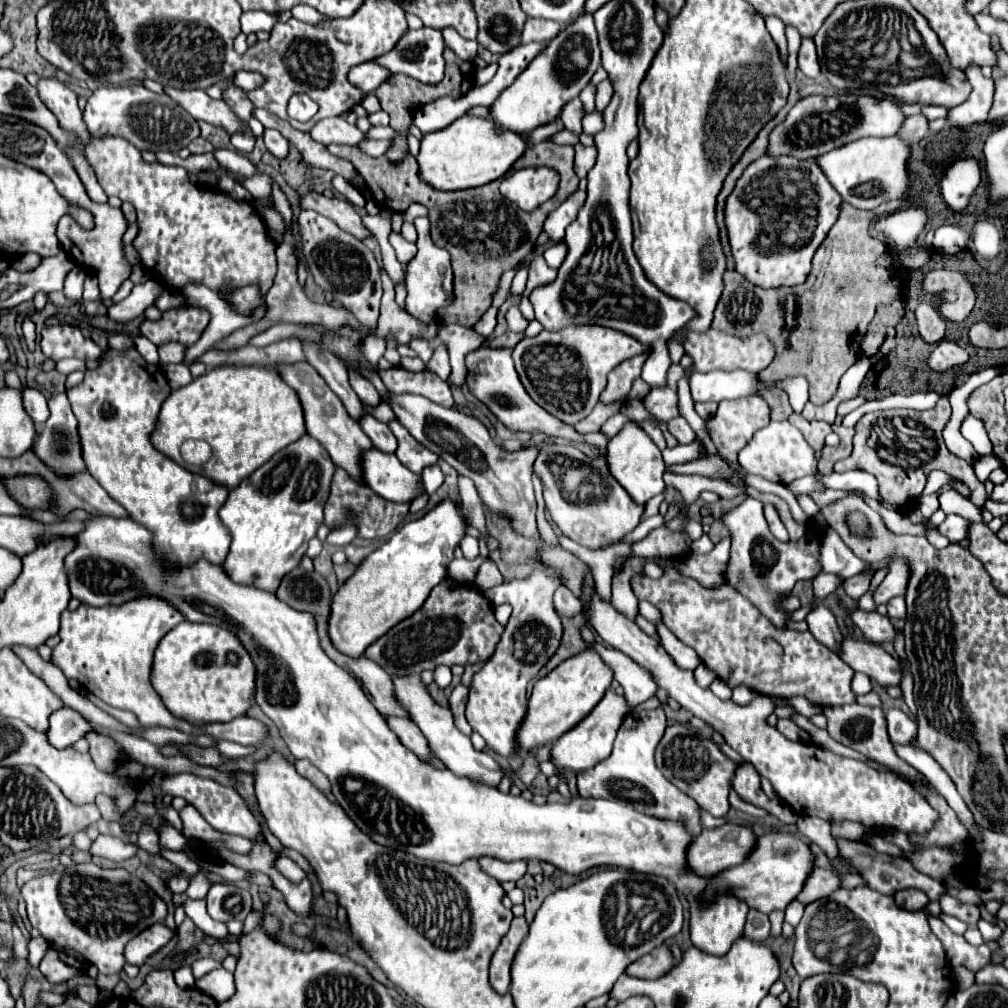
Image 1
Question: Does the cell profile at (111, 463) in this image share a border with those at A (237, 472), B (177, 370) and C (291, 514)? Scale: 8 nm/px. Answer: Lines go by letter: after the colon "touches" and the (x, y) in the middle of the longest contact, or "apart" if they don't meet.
A: touches (153, 432)
B: touches (166, 378)
C: touches (226, 526)

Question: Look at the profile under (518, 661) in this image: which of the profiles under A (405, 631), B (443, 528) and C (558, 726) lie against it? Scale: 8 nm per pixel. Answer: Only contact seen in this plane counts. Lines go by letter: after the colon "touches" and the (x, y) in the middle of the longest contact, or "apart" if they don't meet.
A: touches (496, 645)
B: apart
C: touches (520, 725)

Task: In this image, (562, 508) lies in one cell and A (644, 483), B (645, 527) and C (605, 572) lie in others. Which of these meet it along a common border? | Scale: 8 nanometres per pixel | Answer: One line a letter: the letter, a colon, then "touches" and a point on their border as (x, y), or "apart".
A: touches (624, 489)
B: touches (630, 531)
C: touches (584, 545)

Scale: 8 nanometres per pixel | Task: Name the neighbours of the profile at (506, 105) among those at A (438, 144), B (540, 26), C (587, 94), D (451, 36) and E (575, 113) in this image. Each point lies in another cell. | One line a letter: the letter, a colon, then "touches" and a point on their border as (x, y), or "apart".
A: touches (506, 129)
B: touches (554, 37)
C: touches (583, 89)
D: apart
E: touches (566, 103)

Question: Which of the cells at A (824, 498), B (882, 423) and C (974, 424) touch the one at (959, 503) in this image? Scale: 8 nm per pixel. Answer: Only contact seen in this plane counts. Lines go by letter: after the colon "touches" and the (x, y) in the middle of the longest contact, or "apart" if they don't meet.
A: apart
B: touches (974, 504)
C: apart

